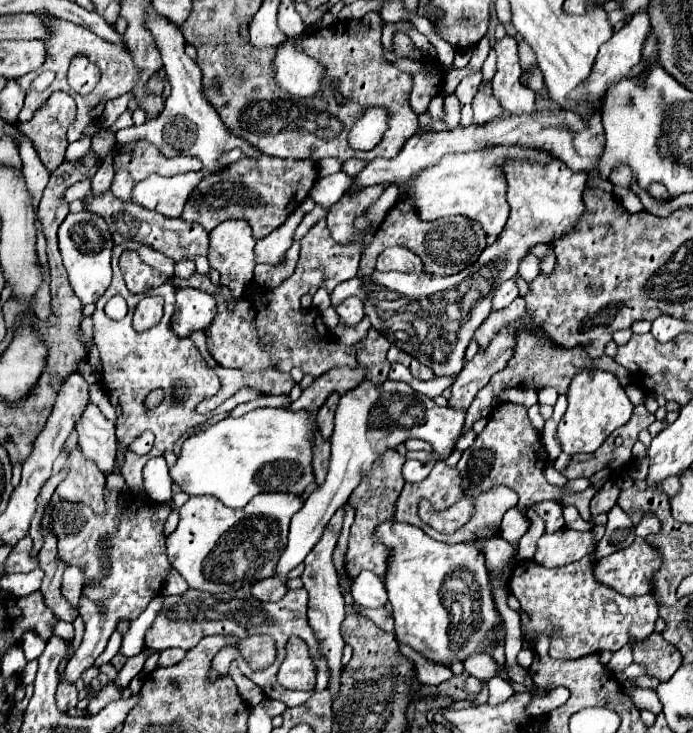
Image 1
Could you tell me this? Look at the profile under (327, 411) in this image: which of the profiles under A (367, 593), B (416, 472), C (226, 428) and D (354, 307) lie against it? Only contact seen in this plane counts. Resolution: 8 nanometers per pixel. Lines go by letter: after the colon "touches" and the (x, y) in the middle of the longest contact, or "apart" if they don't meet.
A: apart
B: apart
C: touches (315, 421)
D: apart

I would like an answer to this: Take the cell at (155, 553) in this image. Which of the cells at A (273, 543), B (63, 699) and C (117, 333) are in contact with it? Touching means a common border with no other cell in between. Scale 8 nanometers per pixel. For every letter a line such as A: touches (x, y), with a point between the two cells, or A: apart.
A: touches (166, 553)
B: touches (67, 681)
C: touches (138, 495)

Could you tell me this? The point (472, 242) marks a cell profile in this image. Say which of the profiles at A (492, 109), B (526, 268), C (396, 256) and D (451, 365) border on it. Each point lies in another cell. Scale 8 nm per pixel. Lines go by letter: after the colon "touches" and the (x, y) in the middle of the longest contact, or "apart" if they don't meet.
A: apart
B: apart
C: touches (406, 249)
D: touches (460, 270)

